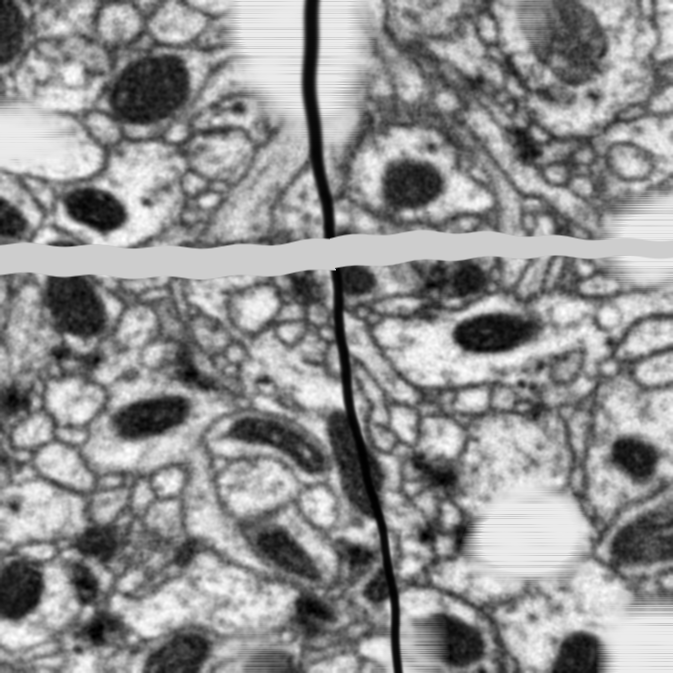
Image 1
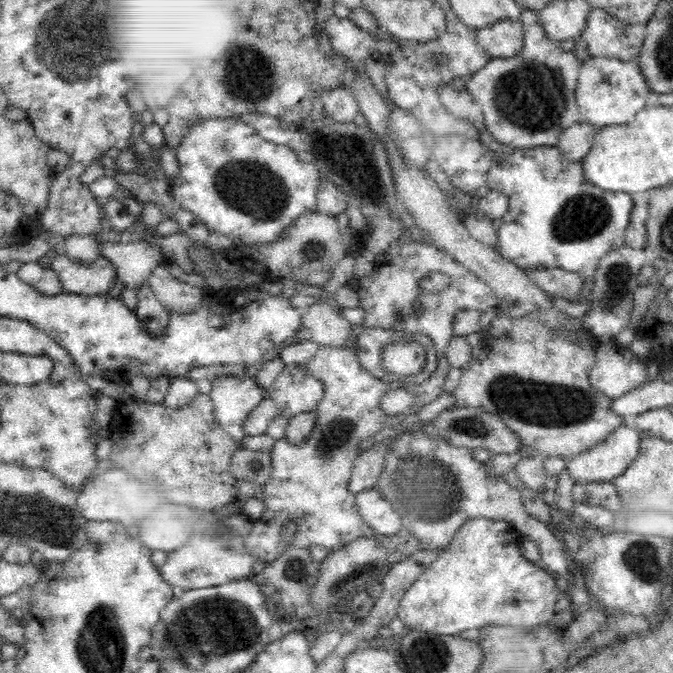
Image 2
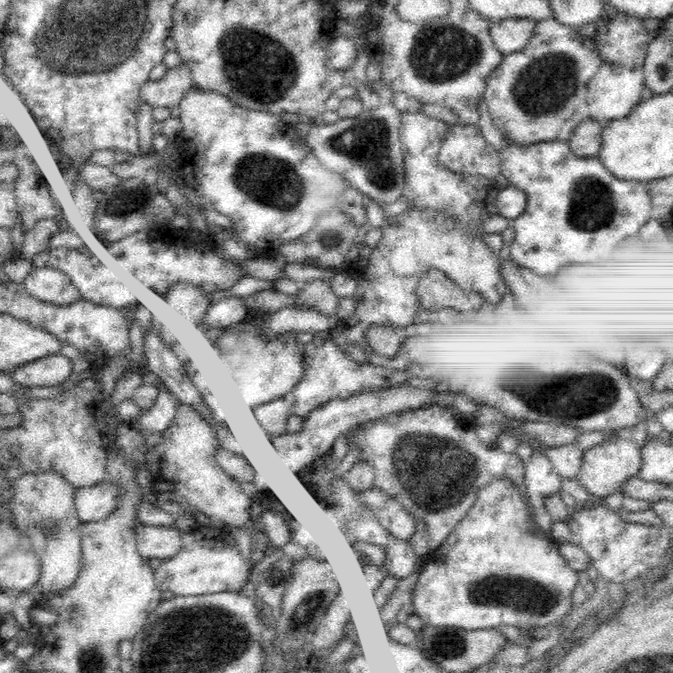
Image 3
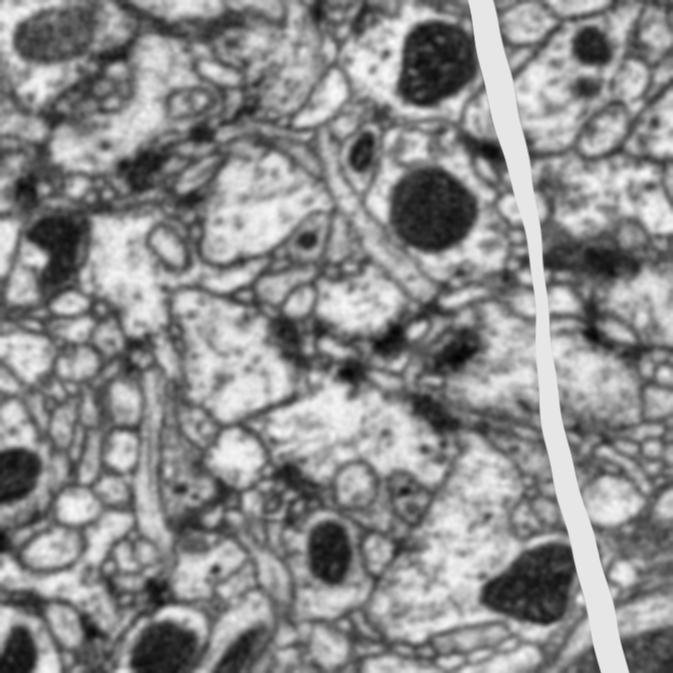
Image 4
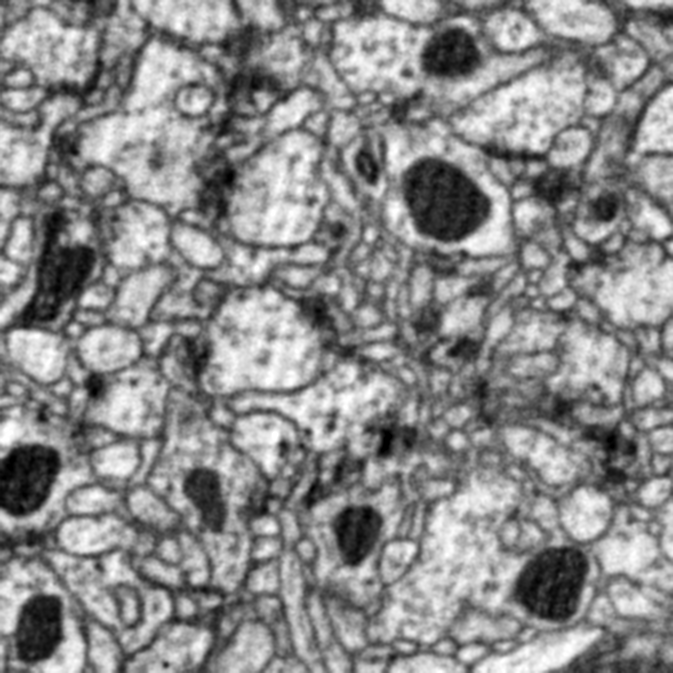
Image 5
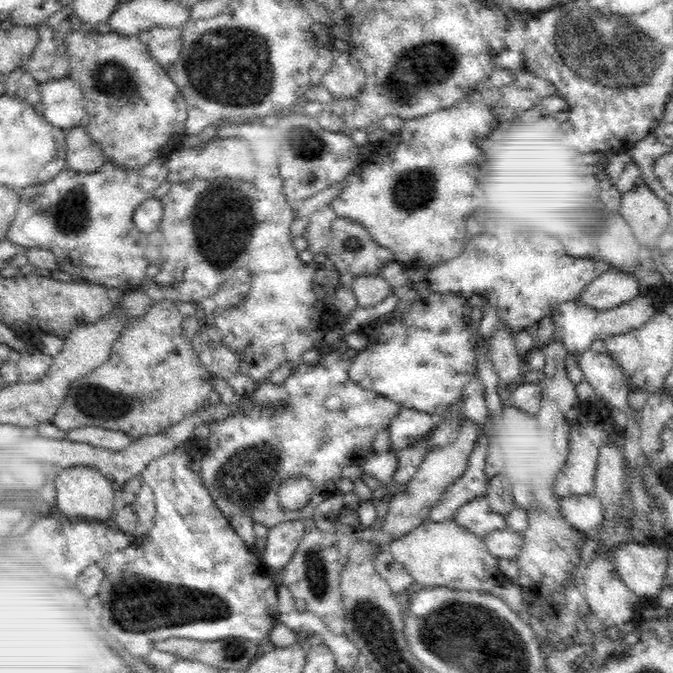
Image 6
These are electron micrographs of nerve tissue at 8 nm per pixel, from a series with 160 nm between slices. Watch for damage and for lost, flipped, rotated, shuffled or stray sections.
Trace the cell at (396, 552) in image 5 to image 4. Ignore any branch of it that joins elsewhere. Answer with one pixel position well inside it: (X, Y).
(378, 550)

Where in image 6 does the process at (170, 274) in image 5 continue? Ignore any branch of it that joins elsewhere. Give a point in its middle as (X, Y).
(552, 546)

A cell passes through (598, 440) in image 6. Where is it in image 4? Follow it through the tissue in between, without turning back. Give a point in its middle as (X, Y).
(113, 490)

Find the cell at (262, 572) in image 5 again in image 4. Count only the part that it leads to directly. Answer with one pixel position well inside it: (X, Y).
(244, 580)

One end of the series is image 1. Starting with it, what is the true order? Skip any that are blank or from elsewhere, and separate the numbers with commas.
1, 2, 3, 6, 4, 5

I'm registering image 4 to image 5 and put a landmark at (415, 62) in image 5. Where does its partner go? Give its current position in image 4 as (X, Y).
(411, 69)

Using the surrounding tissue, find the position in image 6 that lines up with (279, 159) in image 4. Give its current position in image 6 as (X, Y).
(394, 157)

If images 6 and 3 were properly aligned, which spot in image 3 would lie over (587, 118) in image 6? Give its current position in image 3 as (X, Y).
(103, 107)

